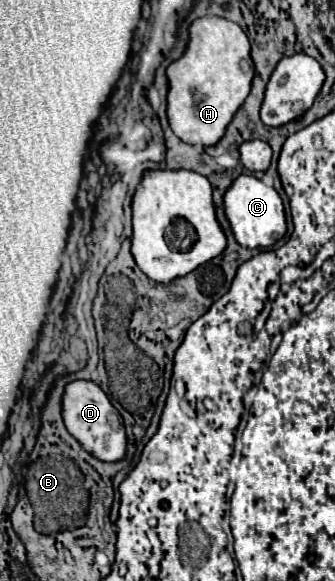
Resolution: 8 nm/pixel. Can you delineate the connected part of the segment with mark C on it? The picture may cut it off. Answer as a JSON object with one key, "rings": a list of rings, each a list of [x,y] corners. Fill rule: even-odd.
{"rings":[[[240,175],[230,189],[224,195],[224,207],[226,207],[226,217],[232,225],[232,231],[236,235],[236,241],[242,247],[248,249],[258,249],[258,247],[270,247],[278,239],[282,239],[288,231],[286,227],[286,213],[280,195],[276,193],[274,187],[264,185],[258,177],[254,175]]]}

